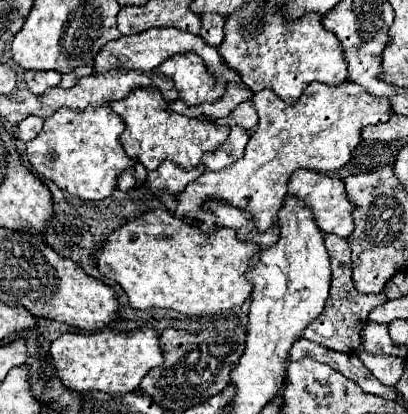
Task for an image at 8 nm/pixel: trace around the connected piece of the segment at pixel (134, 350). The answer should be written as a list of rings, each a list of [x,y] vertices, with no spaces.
[[[143,326],[137,330],[121,332],[105,328],[95,334],[61,334],[57,340],[51,342],[51,360],[55,362],[55,370],[63,386],[69,390],[101,390],[107,394],[127,390],[137,390],[143,376],[163,362],[157,330],[153,326]]]

